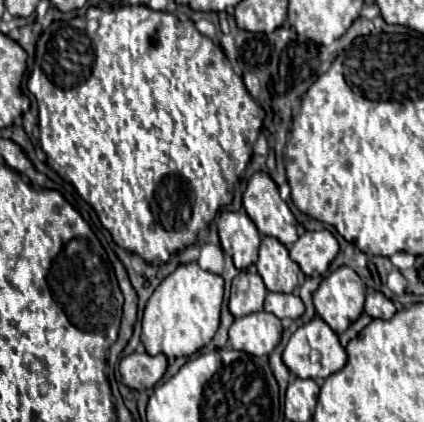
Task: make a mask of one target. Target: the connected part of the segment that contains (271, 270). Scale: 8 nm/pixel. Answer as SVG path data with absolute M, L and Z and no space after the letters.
M271 236L261 240L259 260L255 266L269 292L295 292L301 282L299 266L289 258L287 248Z

